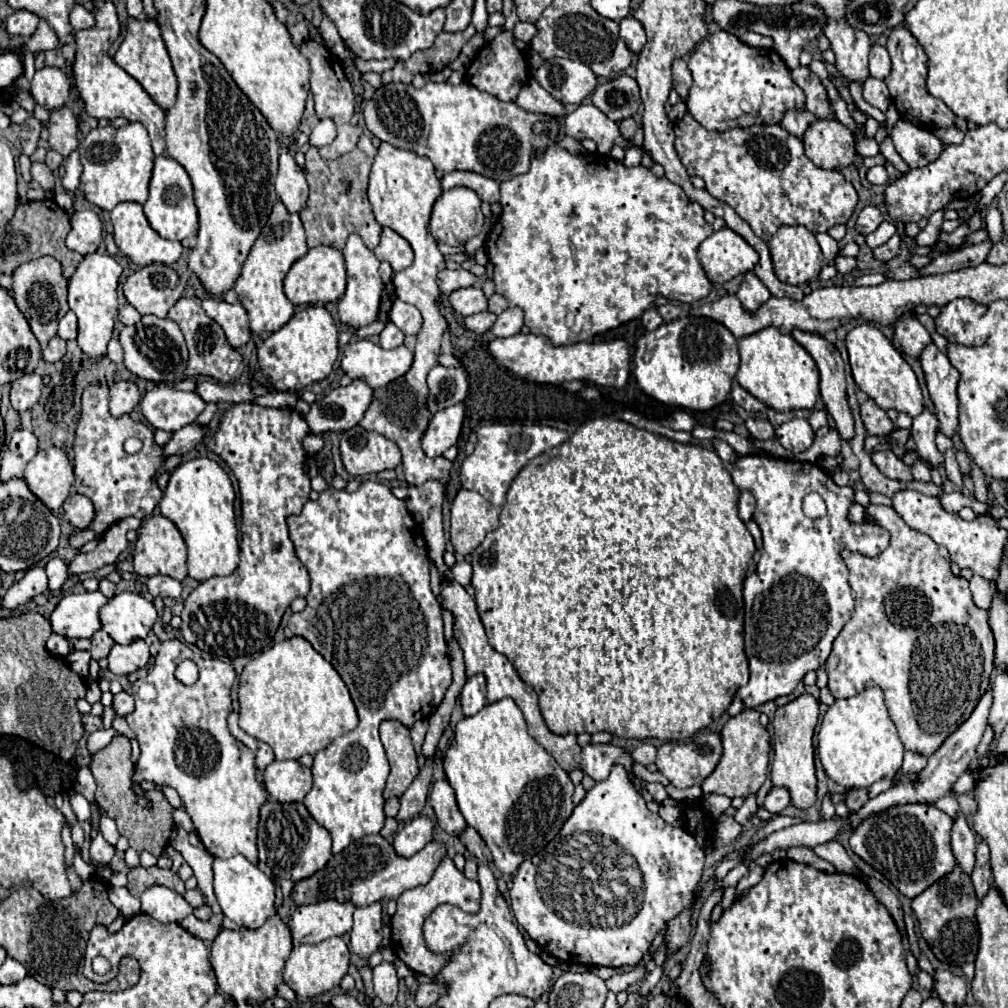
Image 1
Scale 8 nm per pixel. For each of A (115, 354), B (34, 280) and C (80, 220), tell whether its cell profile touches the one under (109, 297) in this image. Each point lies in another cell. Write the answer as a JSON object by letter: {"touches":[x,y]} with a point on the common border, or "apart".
{"A":{"touches":[107,344]},"B":{"touches":[66,295]},"C":{"touches":[91,253]}}

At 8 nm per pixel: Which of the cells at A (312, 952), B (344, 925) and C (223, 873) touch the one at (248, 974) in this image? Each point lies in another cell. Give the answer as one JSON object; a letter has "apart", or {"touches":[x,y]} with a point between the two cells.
{"A":{"touches":[285,962]},"B":{"touches":[289,933]},"C":{"touches":[258,926]}}

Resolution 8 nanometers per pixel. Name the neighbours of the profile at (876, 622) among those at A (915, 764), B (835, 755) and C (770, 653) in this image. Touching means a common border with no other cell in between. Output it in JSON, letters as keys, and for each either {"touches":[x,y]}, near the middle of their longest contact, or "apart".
{"A":{"touches":[916,754]},"B":{"touches":[886,707]},"C":{"touches":[848,577]}}

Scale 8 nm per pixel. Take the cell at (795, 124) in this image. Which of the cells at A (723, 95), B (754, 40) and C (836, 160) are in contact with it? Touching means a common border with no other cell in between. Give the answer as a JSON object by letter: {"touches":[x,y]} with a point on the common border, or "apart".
{"A":{"touches":[790,110]},"B":"apart","C":{"touches":[808,126]}}

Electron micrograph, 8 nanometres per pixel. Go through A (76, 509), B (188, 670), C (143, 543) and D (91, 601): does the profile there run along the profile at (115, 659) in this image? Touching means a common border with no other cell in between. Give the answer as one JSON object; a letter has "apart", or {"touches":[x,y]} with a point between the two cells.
{"A":"apart","B":"apart","C":"apart","D":"apart"}

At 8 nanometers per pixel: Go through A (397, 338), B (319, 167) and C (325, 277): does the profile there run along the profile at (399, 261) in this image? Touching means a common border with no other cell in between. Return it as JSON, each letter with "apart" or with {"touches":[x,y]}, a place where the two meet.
{"A":"apart","B":{"touches":[379,239]},"C":"apart"}

